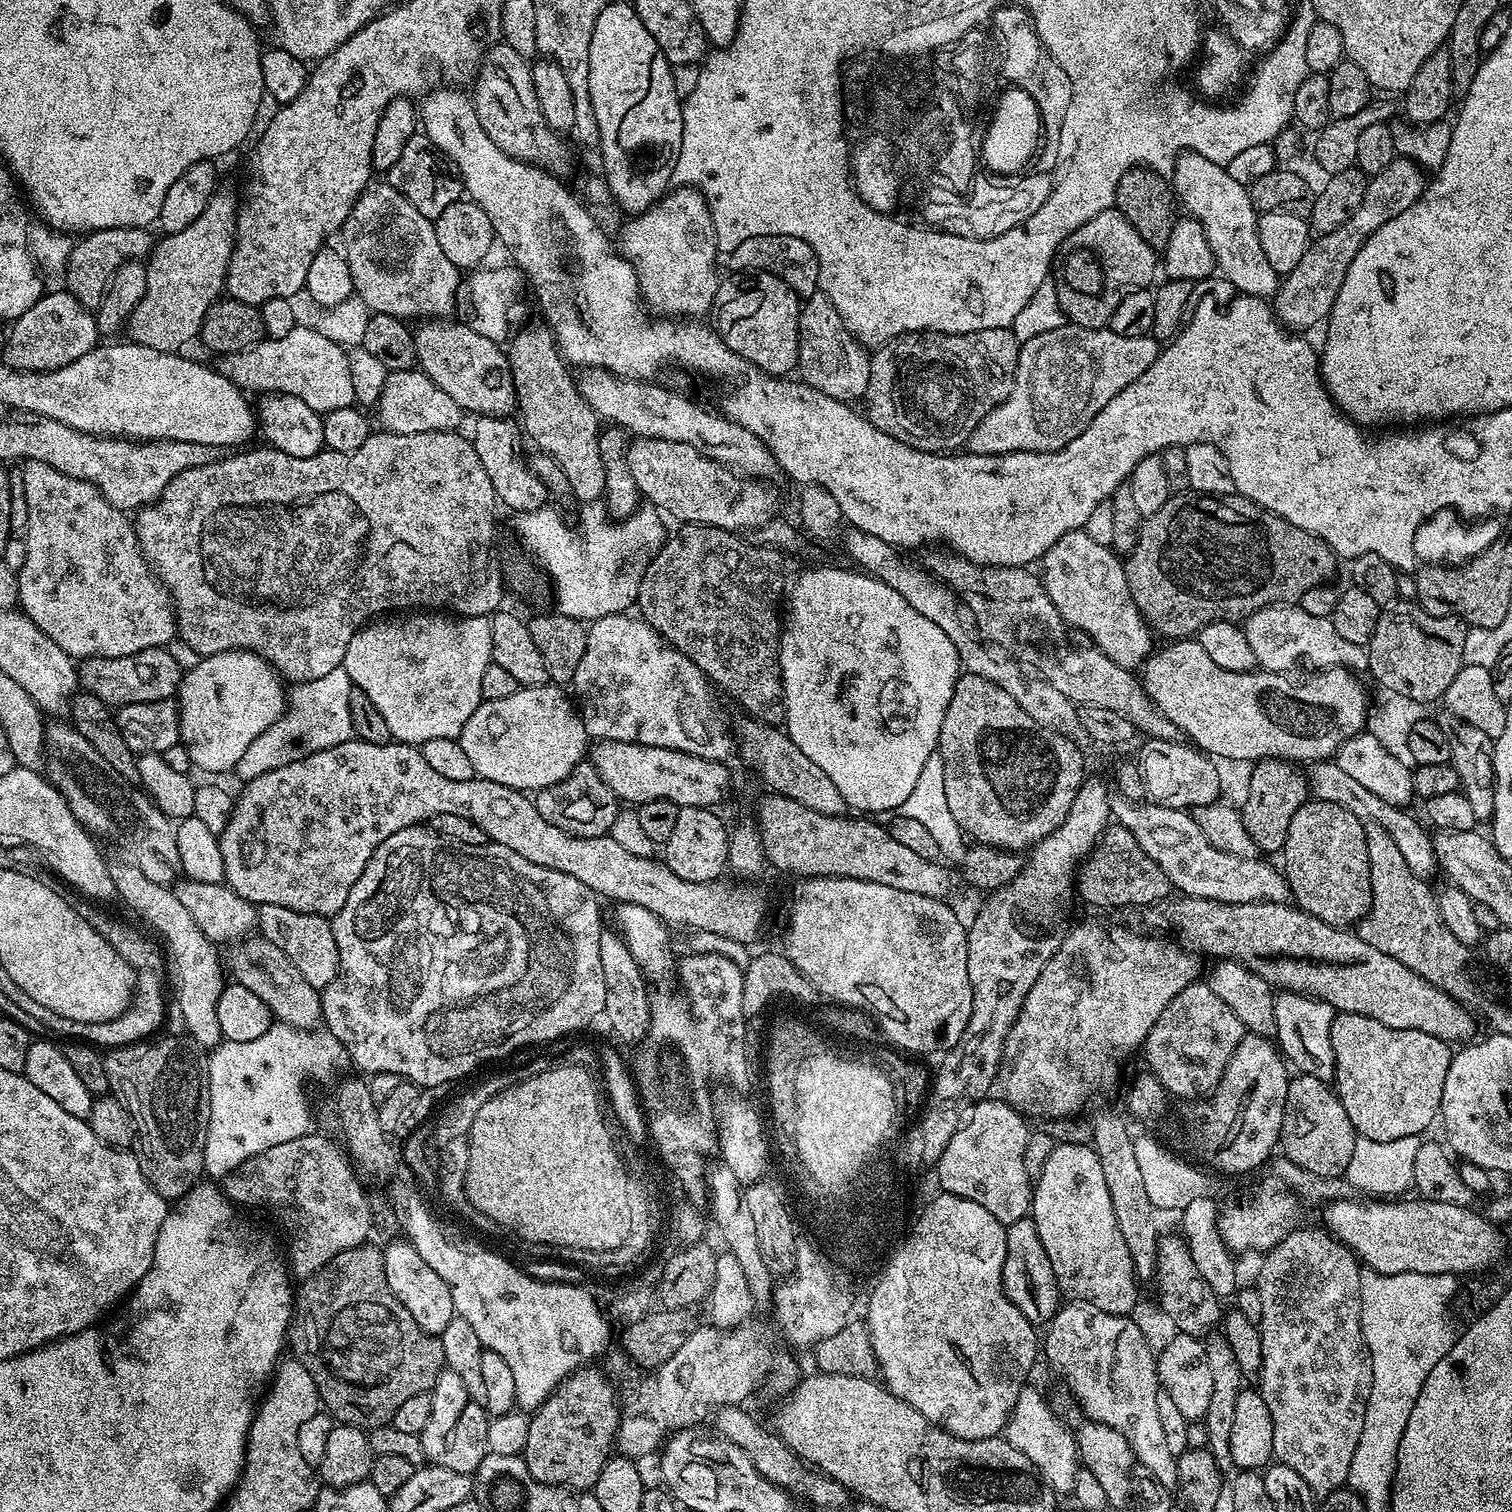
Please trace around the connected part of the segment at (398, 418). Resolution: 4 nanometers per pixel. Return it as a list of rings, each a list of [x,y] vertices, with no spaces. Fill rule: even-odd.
[[[389,372],[386,386],[382,386],[380,400],[374,405],[380,415],[379,427],[396,435],[419,434],[422,431],[453,431],[459,429],[462,409],[442,386],[438,386],[425,372]]]

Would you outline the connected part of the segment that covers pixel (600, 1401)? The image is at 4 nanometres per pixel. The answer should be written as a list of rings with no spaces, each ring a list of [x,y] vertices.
[[[596,1366],[577,1368],[556,1387],[531,1413],[526,1430],[523,1458],[533,1477],[544,1484],[558,1484],[573,1490],[592,1490],[602,1474],[604,1463],[614,1452],[622,1413],[622,1404],[616,1401],[616,1388],[596,1369]]]

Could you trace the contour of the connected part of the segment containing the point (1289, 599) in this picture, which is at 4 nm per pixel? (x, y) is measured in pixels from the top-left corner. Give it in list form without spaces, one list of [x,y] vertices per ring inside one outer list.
[[[1173,494],[1168,497],[1168,504],[1158,510],[1158,514],[1147,517],[1140,525],[1140,534],[1136,537],[1136,547],[1127,553],[1123,561],[1124,573],[1128,579],[1128,589],[1138,606],[1140,615],[1144,617],[1149,629],[1157,637],[1168,636],[1169,641],[1175,642],[1185,638],[1195,637],[1196,633],[1202,630],[1204,624],[1209,624],[1215,620],[1230,620],[1233,622],[1243,622],[1250,614],[1262,610],[1268,604],[1291,604],[1295,605],[1306,594],[1306,590],[1319,588],[1327,585],[1328,580],[1336,572],[1338,557],[1333,552],[1332,547],[1326,542],[1322,542],[1317,536],[1306,534],[1306,530],[1298,530],[1290,522],[1278,518],[1273,512],[1266,511],[1262,506],[1258,506],[1252,500],[1247,500],[1245,496],[1233,494],[1230,496],[1205,496],[1203,494]]]

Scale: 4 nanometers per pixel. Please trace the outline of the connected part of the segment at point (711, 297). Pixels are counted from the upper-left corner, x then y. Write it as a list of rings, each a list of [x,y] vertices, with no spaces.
[[[672,190],[633,220],[636,221],[626,225],[620,232],[618,251],[634,266],[643,303],[649,309],[657,308],[660,311],[657,313],[672,318],[704,318],[700,316],[707,312],[709,315],[716,303],[716,292],[720,289],[722,276],[716,273],[716,231],[712,229],[712,218],[708,215],[704,197],[696,190]]]

